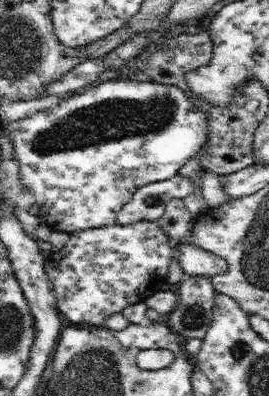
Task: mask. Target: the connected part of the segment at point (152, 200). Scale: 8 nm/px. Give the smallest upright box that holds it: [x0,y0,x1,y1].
[117,174,188,225]

